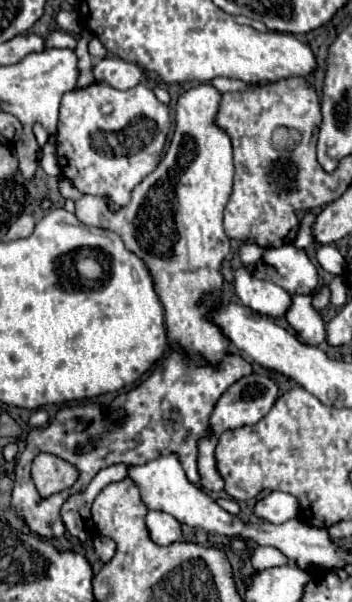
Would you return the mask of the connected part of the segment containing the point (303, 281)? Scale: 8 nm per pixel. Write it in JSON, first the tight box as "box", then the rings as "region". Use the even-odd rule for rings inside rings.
{"box":[251,245,317,295],"region":[[[283,245],[279,249],[265,249],[261,261],[251,269],[255,277],[273,281],[291,295],[313,293],[317,287],[317,269],[303,249]]]}

